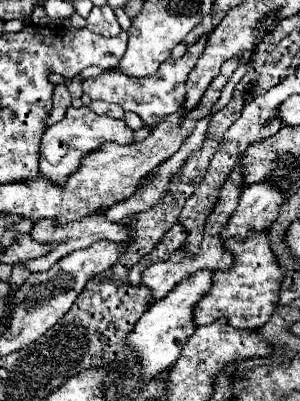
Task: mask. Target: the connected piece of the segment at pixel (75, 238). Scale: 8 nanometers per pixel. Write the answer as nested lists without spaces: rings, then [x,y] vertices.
[[[92,213],[80,221],[72,221],[72,223],[66,223],[66,225],[56,225],[48,219],[38,219],[30,231],[32,239],[36,239],[38,243],[52,243],[52,251],[40,259],[30,259],[28,263],[22,263],[30,273],[38,273],[38,271],[46,271],[50,269],[54,263],[58,263],[60,257],[76,251],[76,249],[86,249],[90,247],[92,243],[96,241],[112,241],[112,243],[122,243],[122,241],[128,241],[128,229],[126,225],[120,225],[120,223],[112,223],[108,221],[102,213]]]

